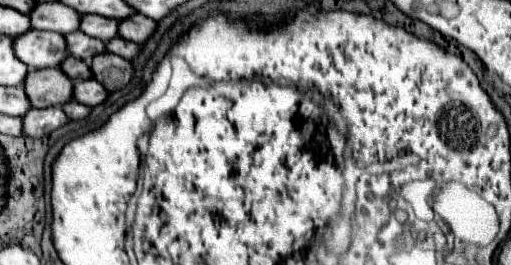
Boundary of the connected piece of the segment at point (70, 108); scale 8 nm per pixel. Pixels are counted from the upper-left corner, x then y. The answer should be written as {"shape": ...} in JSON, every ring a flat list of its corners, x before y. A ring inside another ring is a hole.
{"shape":[[69,100,69,104,65,102,63,106,61,106,63,110,65,110,65,114,69,116,69,118,73,118,73,120,79,120,79,118,85,118,87,114,89,114,89,110,91,108,87,108,87,106,83,106,83,104,79,104,77,100]]}

